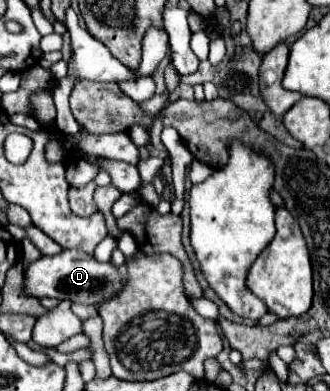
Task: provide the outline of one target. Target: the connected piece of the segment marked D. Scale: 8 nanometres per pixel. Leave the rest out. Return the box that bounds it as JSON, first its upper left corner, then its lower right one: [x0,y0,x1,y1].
[23,249,121,305]

